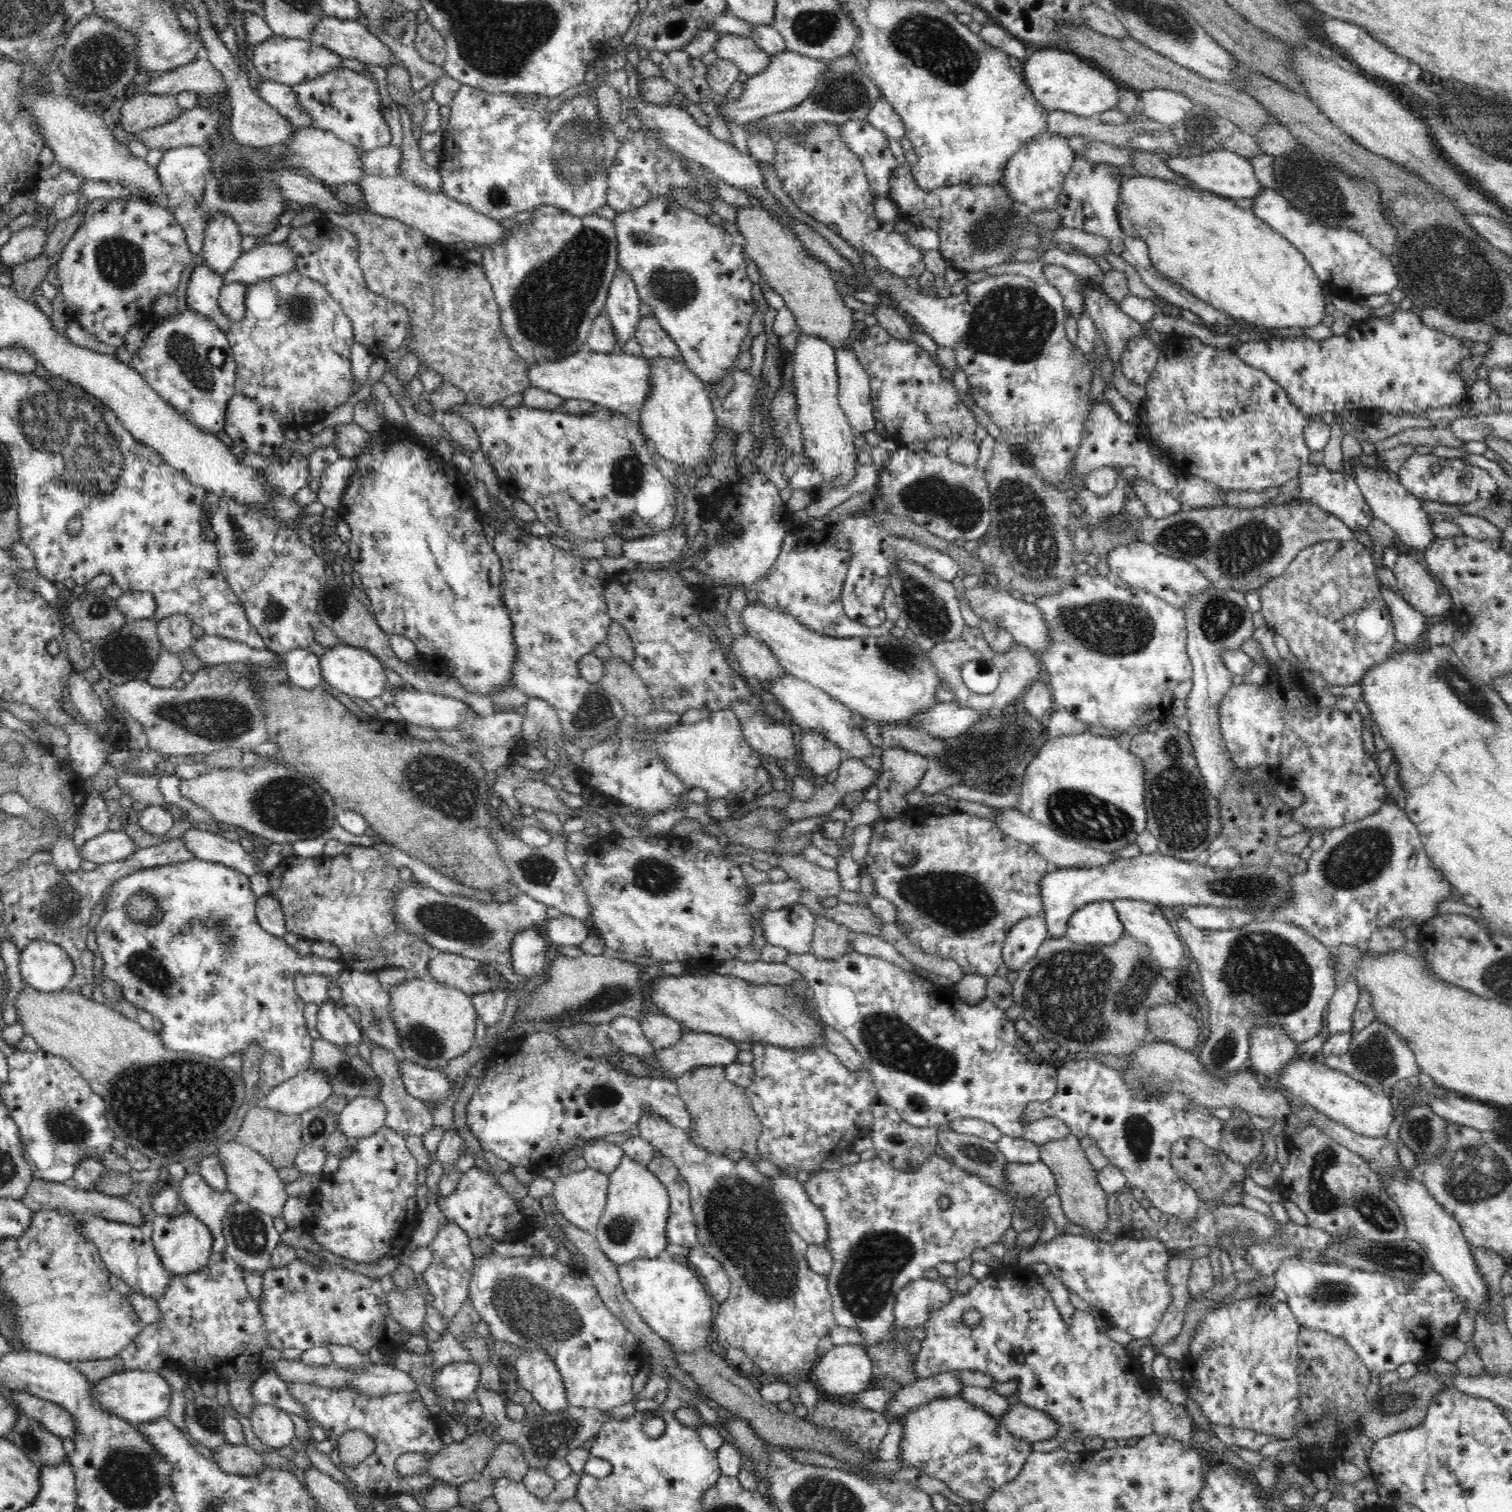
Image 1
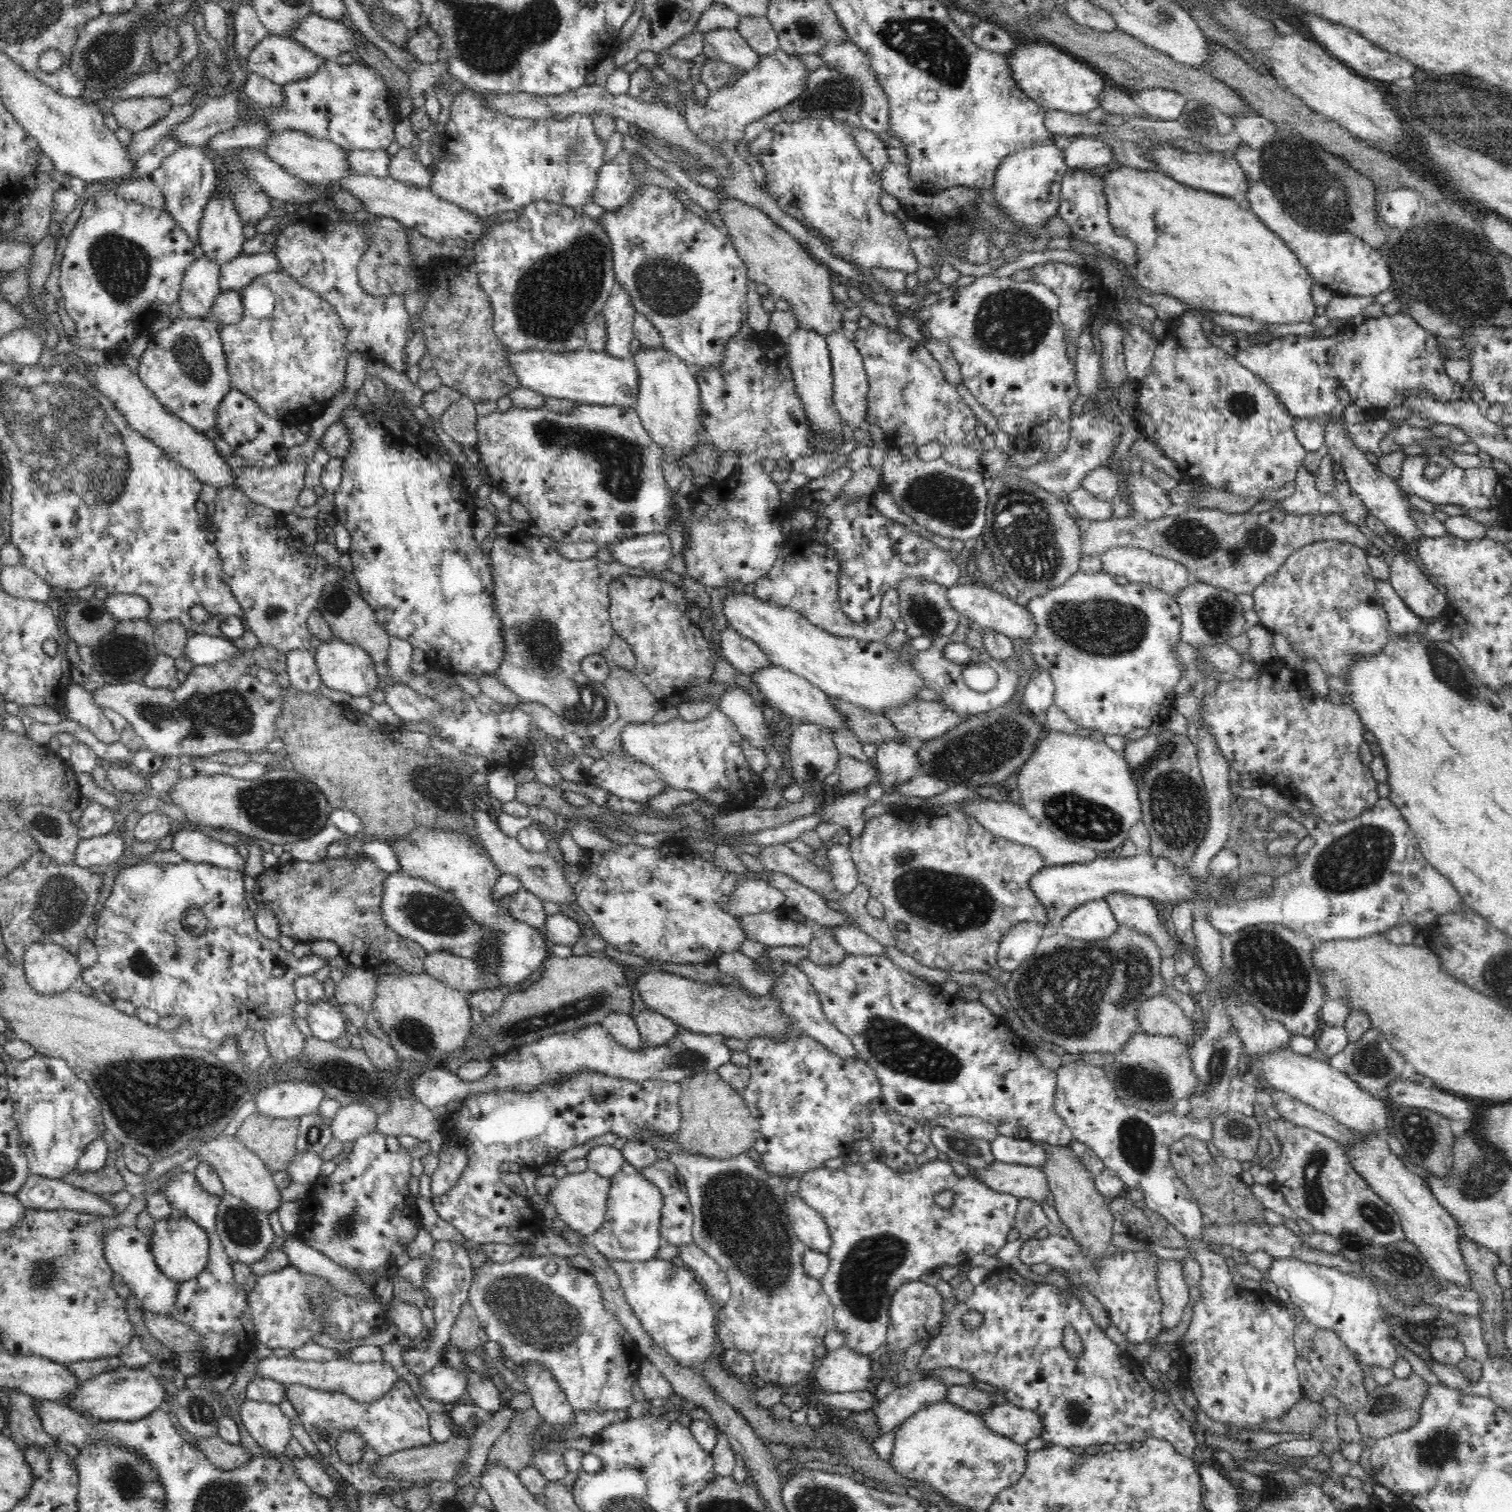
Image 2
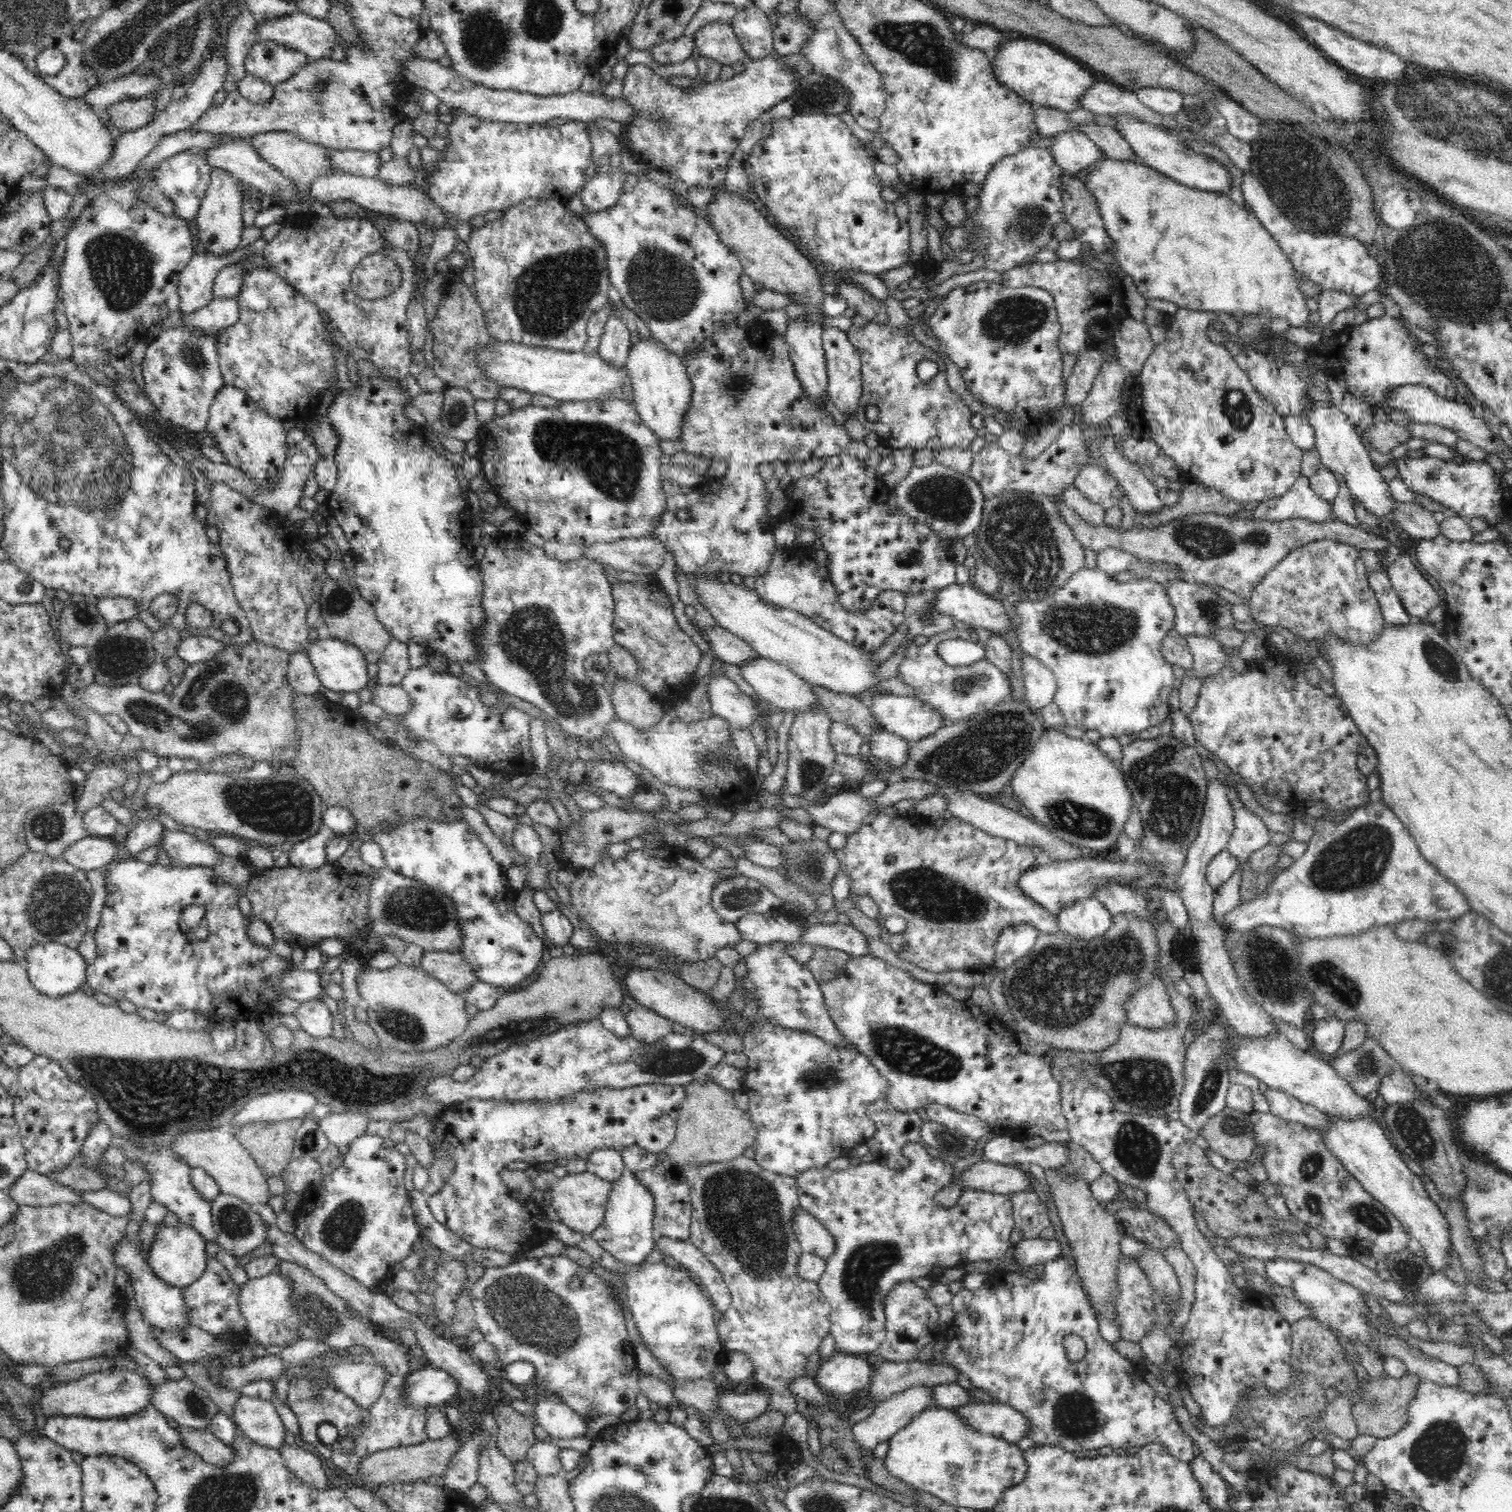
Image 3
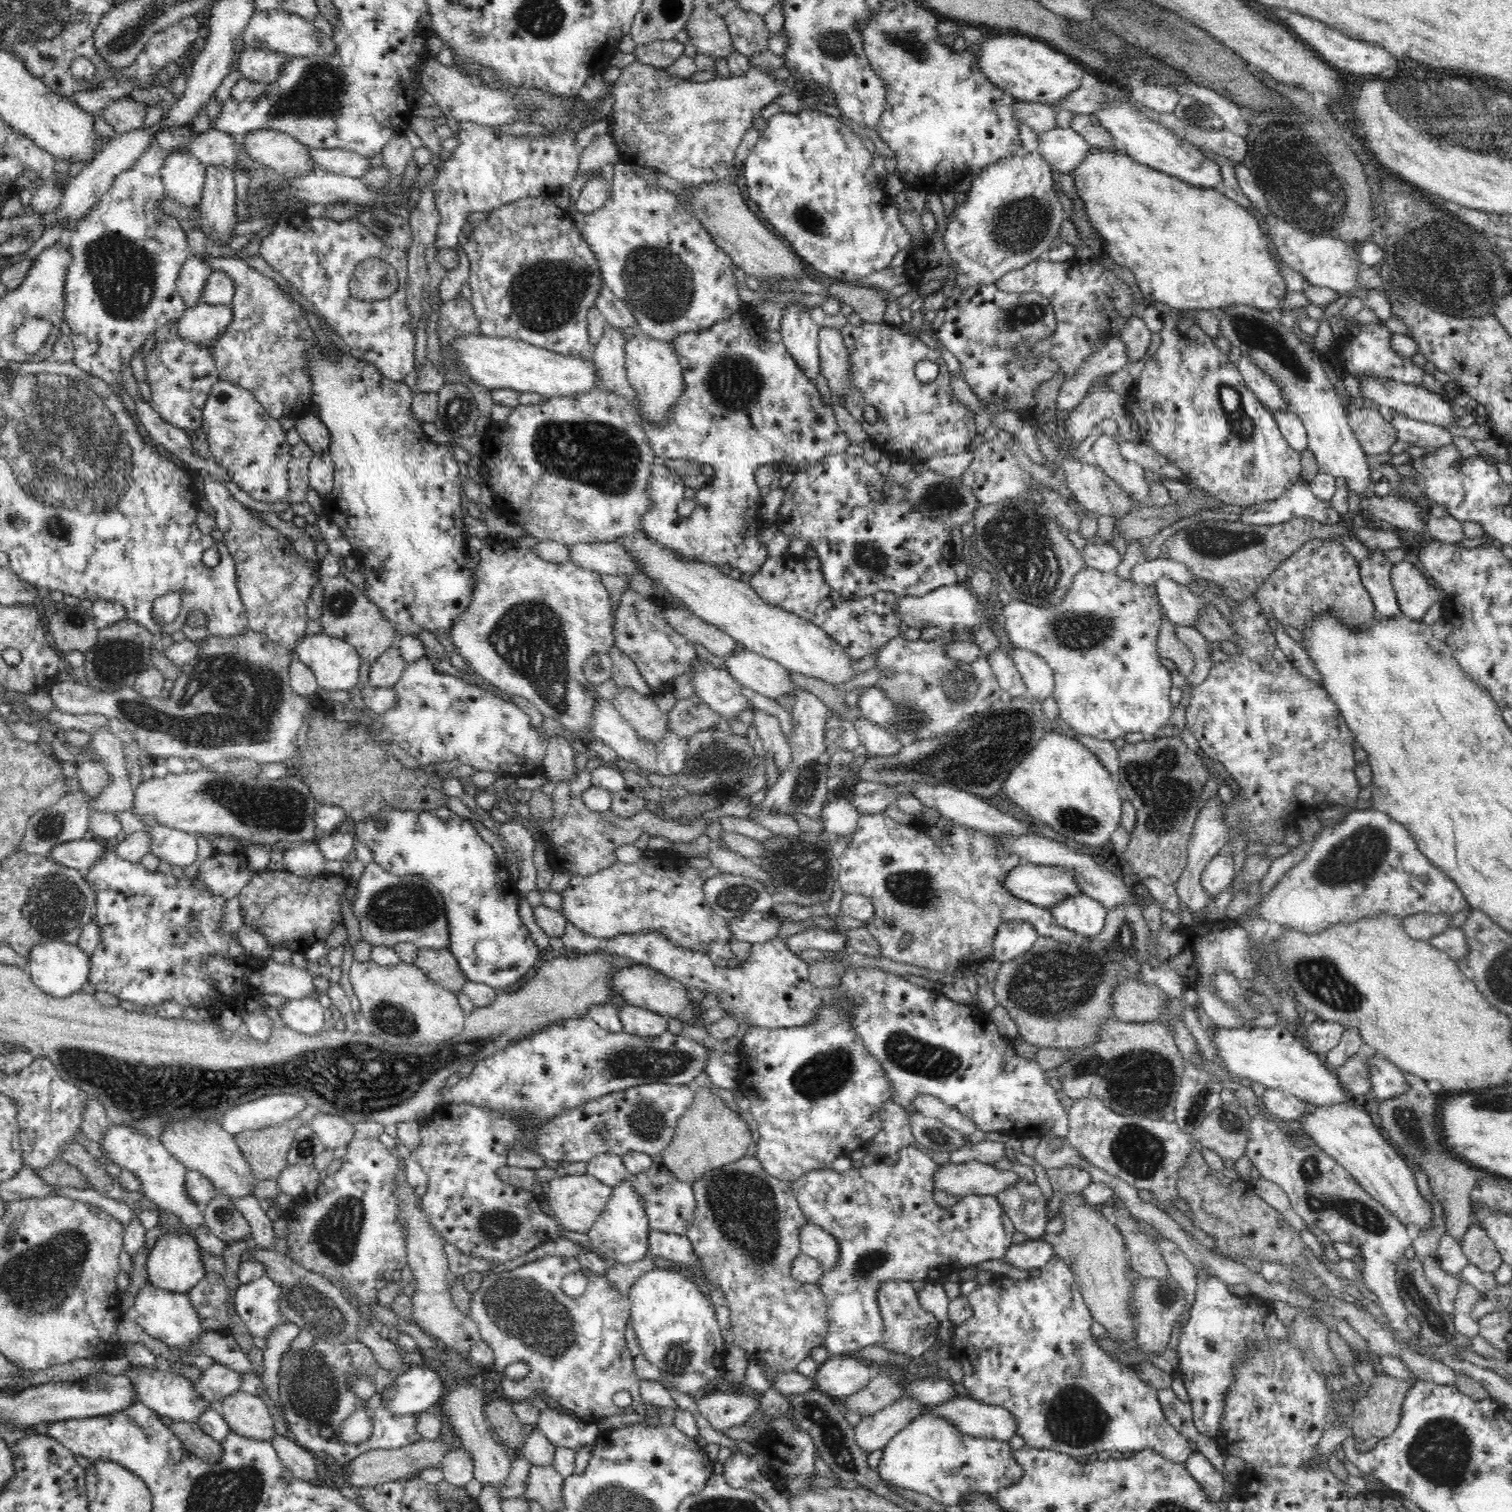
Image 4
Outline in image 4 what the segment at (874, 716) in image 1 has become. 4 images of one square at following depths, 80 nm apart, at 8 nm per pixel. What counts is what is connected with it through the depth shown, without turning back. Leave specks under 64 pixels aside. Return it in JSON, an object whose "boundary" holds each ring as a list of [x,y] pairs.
{"boundary":[[[640,530],[638,534],[618,537],[616,545],[624,547],[628,555],[640,565],[641,572],[646,574],[656,586],[668,590],[671,598],[678,598],[684,602],[685,608],[706,623],[721,629],[728,637],[732,637],[741,646],[749,651],[760,653],[770,660],[775,660],[792,673],[804,674],[808,677],[818,678],[831,685],[846,682],[856,675],[852,672],[852,664],[856,662],[832,637],[826,632],[798,615],[766,604],[762,597],[746,582],[734,579],[720,571],[720,568],[706,562],[686,561],[664,546],[651,542],[647,535]]]}

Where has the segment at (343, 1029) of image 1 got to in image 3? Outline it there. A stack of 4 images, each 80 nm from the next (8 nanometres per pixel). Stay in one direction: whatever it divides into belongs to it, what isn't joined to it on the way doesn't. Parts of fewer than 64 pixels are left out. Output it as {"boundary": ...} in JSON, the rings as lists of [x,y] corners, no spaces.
{"boundary":[[[322,999],[300,1003],[294,1018],[306,1033],[315,1038],[330,1038],[334,1033],[334,1019]]]}

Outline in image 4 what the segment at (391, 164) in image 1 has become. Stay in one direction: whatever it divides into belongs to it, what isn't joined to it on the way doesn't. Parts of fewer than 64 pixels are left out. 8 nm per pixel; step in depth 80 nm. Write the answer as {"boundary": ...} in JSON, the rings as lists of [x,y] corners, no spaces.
{"boundary":[[[311,148],[309,156],[317,166],[334,174],[350,176],[352,178],[361,178],[361,176],[370,169],[368,159],[360,154],[343,149],[314,149]]]}

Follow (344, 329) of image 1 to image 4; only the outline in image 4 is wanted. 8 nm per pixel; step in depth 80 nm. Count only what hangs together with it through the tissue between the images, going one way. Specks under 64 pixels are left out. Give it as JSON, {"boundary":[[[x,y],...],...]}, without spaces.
{"boundary":[[[226,256],[203,257],[214,271],[222,271],[230,276],[236,283],[233,296],[233,319],[215,341],[211,344],[211,352],[219,376],[223,381],[241,386],[254,395],[254,398],[266,409],[272,418],[288,416],[294,421],[311,412],[312,389],[309,374],[305,370],[305,356],[318,344],[314,331],[310,329],[302,307],[284,295],[278,284],[266,278],[246,263],[244,259],[229,258]]]}

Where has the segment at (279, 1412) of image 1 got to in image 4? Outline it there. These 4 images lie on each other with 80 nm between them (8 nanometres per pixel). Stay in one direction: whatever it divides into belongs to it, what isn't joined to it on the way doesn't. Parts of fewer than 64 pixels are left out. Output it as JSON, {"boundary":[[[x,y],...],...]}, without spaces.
{"boundary":[[[241,1388],[226,1395],[215,1405],[230,1430],[247,1438],[272,1442],[274,1422],[268,1405],[258,1396]]]}

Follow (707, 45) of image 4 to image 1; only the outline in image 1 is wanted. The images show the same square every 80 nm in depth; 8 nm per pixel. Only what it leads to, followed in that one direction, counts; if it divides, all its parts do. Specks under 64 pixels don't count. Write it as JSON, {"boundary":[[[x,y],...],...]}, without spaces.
{"boundary":[[[720,33],[713,51],[719,59],[734,62],[750,78],[770,66],[770,55],[762,51],[749,37]]]}

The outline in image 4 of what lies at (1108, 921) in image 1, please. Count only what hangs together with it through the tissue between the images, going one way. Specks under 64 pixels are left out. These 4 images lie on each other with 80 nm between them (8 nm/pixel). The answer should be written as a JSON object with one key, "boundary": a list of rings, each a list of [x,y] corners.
{"boundary":[[[1082,893],[1065,898],[1049,911],[1060,926],[1090,938],[1102,932],[1107,917],[1101,902]]]}

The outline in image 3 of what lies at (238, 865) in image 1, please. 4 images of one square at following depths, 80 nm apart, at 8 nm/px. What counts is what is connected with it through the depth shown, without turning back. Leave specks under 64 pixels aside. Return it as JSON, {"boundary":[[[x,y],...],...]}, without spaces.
{"boundary":[[[164,828],[158,847],[166,850],[167,855],[179,864],[187,866],[213,867],[223,859],[222,853],[211,843],[198,841],[196,836],[180,829]]]}

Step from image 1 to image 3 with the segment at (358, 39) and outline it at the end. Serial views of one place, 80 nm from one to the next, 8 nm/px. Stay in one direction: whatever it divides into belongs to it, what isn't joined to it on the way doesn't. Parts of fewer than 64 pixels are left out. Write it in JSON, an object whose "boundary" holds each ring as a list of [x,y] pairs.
{"boundary":[[[294,12],[284,18],[258,22],[258,42],[274,42],[317,59],[330,55],[334,45],[344,44],[328,20]]]}

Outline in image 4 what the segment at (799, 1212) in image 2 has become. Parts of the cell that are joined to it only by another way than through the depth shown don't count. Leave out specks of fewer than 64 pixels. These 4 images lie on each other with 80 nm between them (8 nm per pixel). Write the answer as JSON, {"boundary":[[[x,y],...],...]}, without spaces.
{"boundary":[[[808,1220],[806,1226],[802,1226],[799,1238],[801,1252],[817,1260],[822,1265],[824,1272],[828,1272],[830,1268],[836,1266],[839,1254],[838,1242],[829,1232]]]}

